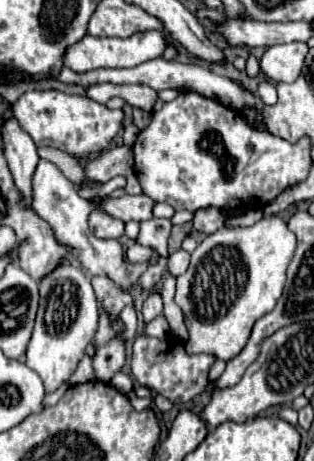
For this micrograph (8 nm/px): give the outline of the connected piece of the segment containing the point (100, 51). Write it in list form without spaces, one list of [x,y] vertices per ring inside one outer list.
[[[135,33],[133,37],[127,39],[119,39],[119,37],[93,37],[93,35],[85,35],[81,41],[73,43],[67,47],[65,55],[63,55],[63,63],[65,67],[83,73],[83,71],[93,71],[99,67],[135,67],[143,61],[155,59],[163,53],[165,49],[165,35],[163,33]]]

